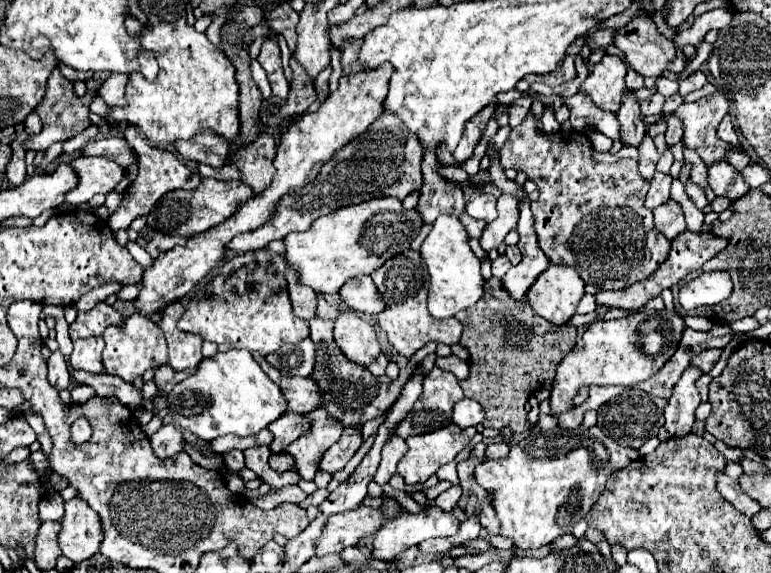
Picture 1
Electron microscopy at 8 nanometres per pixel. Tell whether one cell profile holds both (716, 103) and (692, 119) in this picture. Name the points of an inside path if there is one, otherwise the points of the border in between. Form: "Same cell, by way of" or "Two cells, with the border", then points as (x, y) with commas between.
Same cell, by way of (703, 110)

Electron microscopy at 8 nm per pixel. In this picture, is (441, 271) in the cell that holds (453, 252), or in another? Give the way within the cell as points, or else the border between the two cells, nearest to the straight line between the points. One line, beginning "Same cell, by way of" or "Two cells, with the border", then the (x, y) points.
Same cell, by way of (451, 263)

